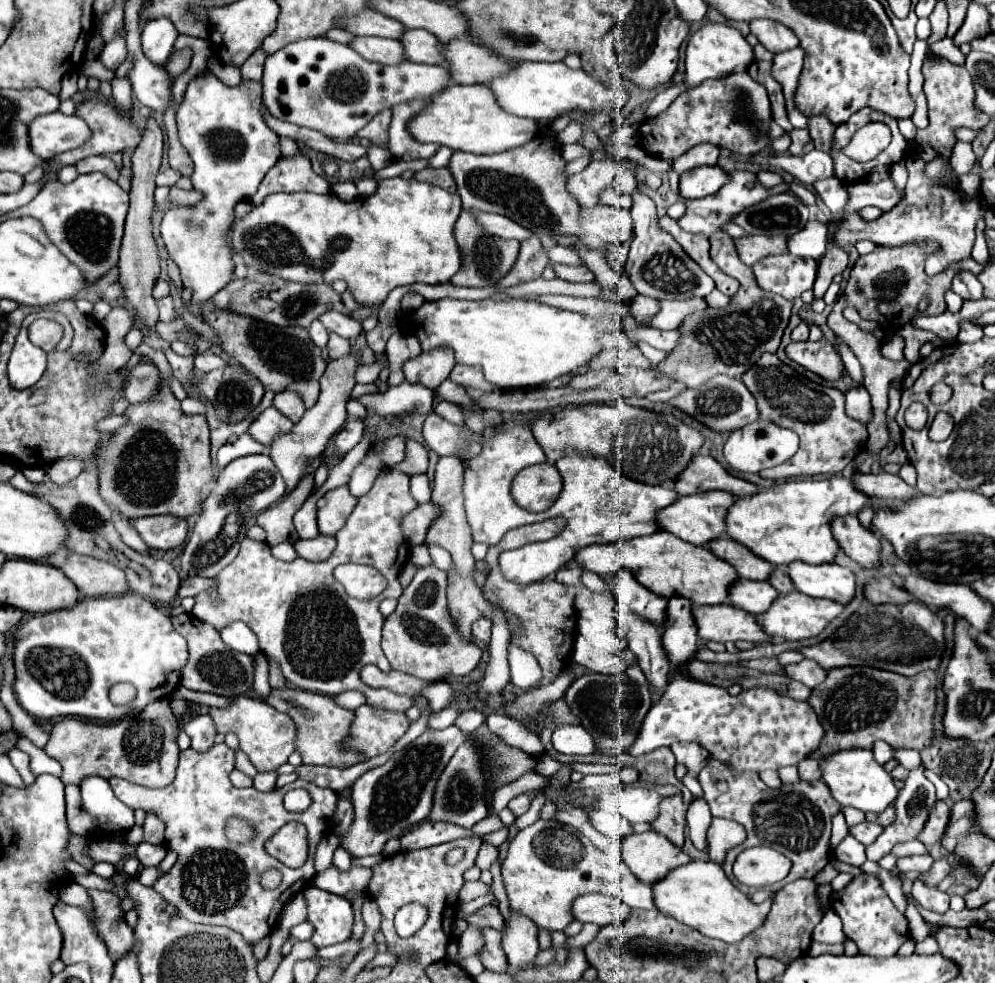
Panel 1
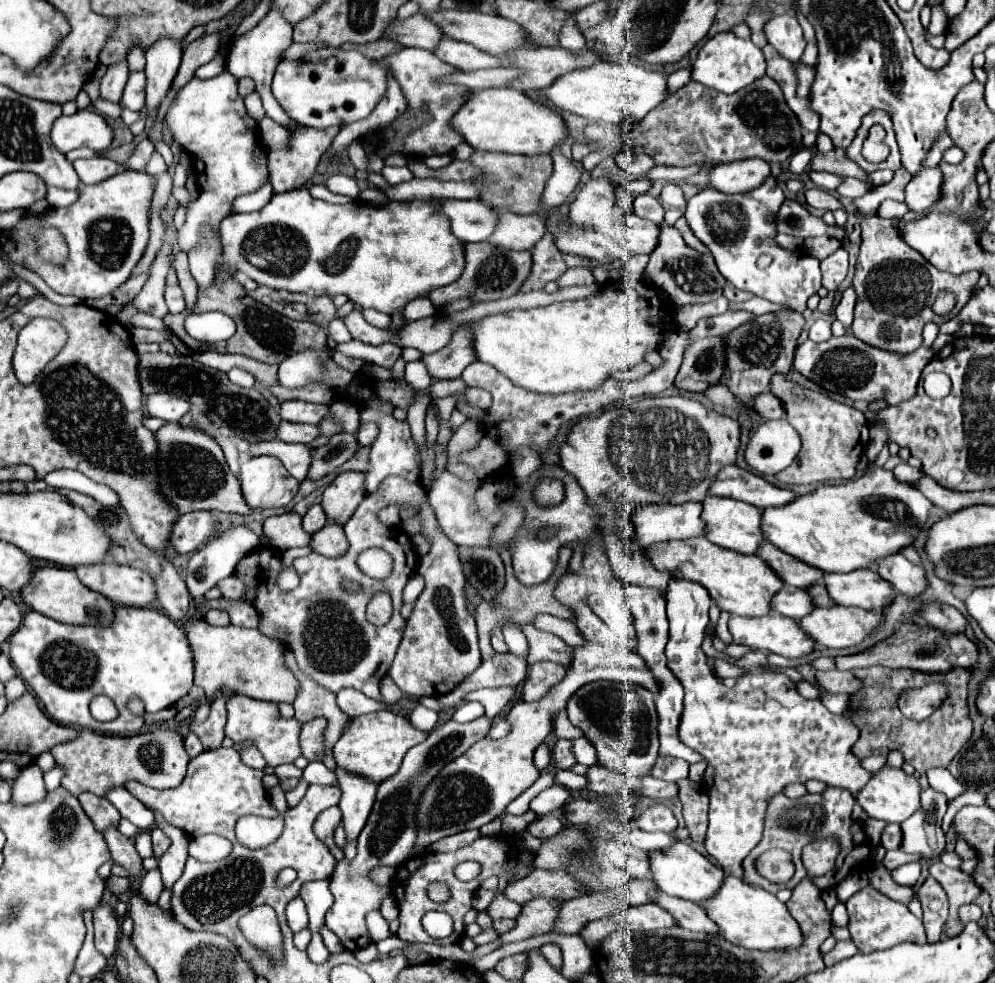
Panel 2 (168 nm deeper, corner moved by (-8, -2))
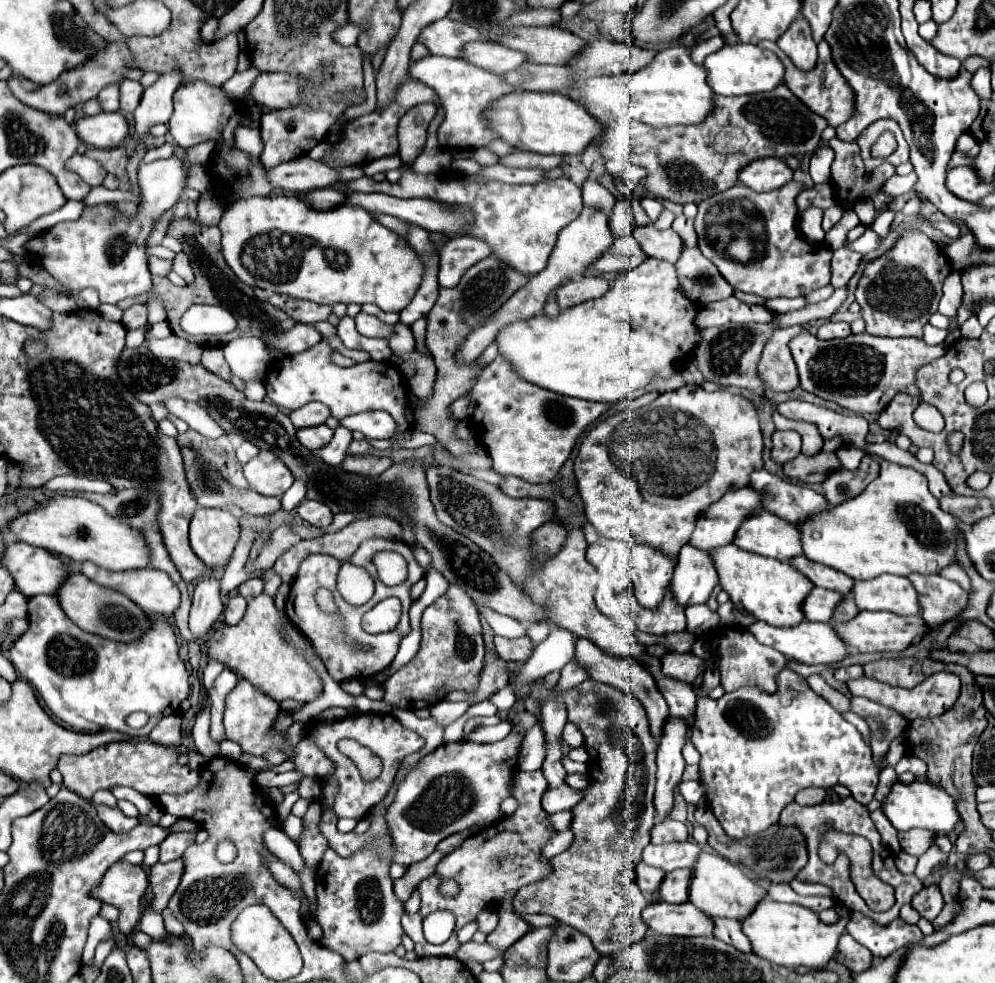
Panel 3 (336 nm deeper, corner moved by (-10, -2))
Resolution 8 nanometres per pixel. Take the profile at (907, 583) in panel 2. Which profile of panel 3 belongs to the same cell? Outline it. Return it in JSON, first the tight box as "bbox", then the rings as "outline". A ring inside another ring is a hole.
{"bbox":[909,575,967,627],"outline":[[[909,575],[911,583],[919,591],[919,603],[925,611],[923,619],[931,627],[939,627],[945,621],[959,619],[967,607],[967,591],[959,583],[949,581],[941,575]]]}

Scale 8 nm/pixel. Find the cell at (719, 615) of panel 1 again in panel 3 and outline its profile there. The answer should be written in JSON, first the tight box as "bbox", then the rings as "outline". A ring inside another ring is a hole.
{"bbox":[747,621,851,665],"outline":[[[803,621],[797,627],[771,627],[767,623],[755,623],[753,627],[747,627],[763,645],[771,645],[773,649],[781,651],[783,655],[787,655],[789,659],[795,659],[797,663],[805,663],[805,665],[831,665],[837,661],[843,661],[851,649],[847,643],[843,643],[843,639],[839,639],[839,633],[835,631],[835,627],[831,627],[829,623],[811,623],[811,621]]]}

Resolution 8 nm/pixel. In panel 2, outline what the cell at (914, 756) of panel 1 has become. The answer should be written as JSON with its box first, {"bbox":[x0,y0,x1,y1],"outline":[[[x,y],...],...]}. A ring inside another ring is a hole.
{"bbox":[927,767,965,799],"outline":[[[933,767],[927,773],[927,779],[929,779],[929,785],[935,785],[935,789],[945,793],[949,799],[953,799],[953,797],[957,797],[959,793],[965,791],[965,787],[943,767]]]}

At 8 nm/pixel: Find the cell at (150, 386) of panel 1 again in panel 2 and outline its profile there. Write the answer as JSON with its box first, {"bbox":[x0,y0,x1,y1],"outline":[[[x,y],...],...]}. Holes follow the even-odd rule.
{"bbox":[145,393,189,421],"outline":[[[153,393],[147,395],[145,409],[149,417],[159,417],[163,421],[179,421],[189,411],[189,403],[177,395]]]}

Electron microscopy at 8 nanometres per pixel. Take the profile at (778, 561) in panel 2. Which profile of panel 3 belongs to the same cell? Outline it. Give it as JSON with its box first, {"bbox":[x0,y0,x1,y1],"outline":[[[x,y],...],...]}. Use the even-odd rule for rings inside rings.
{"bbox":[791,555,855,595],"outline":[[[805,555],[791,559],[791,565],[795,569],[799,569],[803,575],[807,575],[815,583],[815,587],[839,591],[841,595],[851,595],[851,587],[855,581],[851,577],[843,575],[841,571],[835,571],[831,567],[823,567],[821,563],[815,563],[815,561],[807,559]]]}

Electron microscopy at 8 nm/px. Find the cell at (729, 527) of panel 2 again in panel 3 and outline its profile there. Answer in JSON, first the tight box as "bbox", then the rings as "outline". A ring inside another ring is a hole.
{"bbox":[733,511,803,561],"outline":[[[759,511],[747,519],[747,523],[743,523],[737,531],[733,543],[745,551],[779,561],[789,561],[795,555],[803,555],[799,529],[795,523],[787,523],[769,511]]]}

